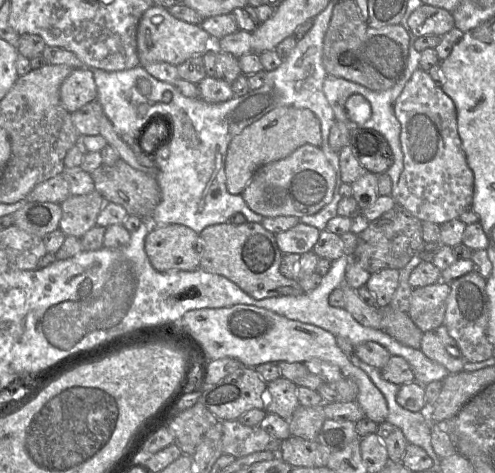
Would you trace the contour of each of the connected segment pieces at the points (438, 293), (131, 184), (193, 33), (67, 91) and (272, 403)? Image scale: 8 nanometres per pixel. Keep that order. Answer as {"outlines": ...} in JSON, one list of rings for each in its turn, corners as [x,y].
{"outlines":[[[[441,280],[413,289],[408,314],[423,333],[443,325],[449,293],[450,284]]],[[[122,159],[113,165],[102,163],[91,173],[91,177],[94,182],[94,190],[99,192],[106,202],[113,202],[124,207],[128,215],[141,219],[149,218],[161,201],[161,191],[156,178],[133,168]]],[[[152,6],[142,15],[136,33],[140,65],[167,62],[179,65],[196,55],[202,55],[213,44],[213,39],[200,25],[190,24],[173,17],[166,8]]],[[[85,67],[74,69],[60,86],[60,99],[70,113],[97,100],[97,86],[92,70]]],[[[282,376],[267,383],[266,412],[289,420],[300,406],[297,388],[295,383]]]]}

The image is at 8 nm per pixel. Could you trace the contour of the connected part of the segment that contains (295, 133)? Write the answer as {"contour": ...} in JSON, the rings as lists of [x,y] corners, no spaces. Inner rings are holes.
{"contour":[[[283,106],[247,126],[230,142],[225,158],[226,187],[230,194],[242,193],[254,173],[270,162],[286,158],[299,147],[322,145],[320,121],[309,109]]]}

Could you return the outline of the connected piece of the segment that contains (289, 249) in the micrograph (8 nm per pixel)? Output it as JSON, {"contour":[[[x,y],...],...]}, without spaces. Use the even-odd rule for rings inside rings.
{"contour":[[[299,222],[291,229],[275,234],[275,238],[283,254],[301,255],[313,251],[319,234],[316,227]]]}

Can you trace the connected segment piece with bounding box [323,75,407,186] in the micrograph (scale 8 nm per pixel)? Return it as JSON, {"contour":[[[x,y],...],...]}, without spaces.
{"contour":[[[327,75],[323,84],[323,92],[337,121],[343,122],[349,130],[374,129],[385,137],[394,156],[394,163],[386,173],[392,180],[392,186],[398,186],[399,177],[403,171],[403,153],[400,145],[401,126],[394,113],[394,104],[406,82],[399,81],[392,88],[380,92],[374,92],[360,84],[332,75]]]}

